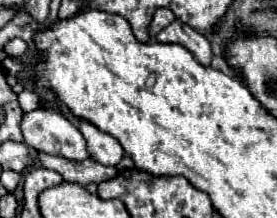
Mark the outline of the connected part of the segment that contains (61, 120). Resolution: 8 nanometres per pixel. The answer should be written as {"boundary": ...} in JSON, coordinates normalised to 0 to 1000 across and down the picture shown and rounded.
{"boundary":[[[191,500],[90,518],[76,601],[90,656],[141,702],[213,711],[256,739],[300,739],[321,720],[292,601]]]}

